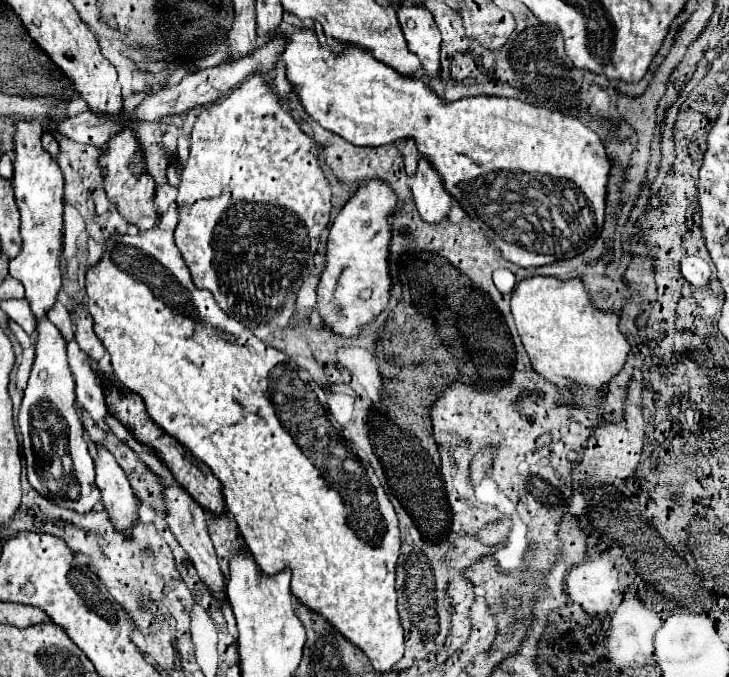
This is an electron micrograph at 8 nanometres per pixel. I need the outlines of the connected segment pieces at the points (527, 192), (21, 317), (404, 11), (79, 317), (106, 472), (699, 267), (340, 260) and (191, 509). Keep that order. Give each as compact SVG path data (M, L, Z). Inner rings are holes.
M299 27L285 33L281 61L303 109L321 127L341 135L353 145L379 147L413 137L419 153L429 157L441 175L445 189L461 203L487 239L499 245L501 255L519 267L539 267L561 257L575 257L595 243L603 229L605 185L609 159L601 139L577 117L561 111L529 105L521 99L467 97L453 103L441 101L421 79L401 75L377 61L363 47L347 47L341 53L323 53L315 27Z
M7 299L7 301L1 305L1 309L7 311L7 315L9 315L15 323L19 323L19 325L29 333L29 337L35 339L33 329L35 329L35 323L37 323L37 321L35 321L33 315L31 315L31 307L29 307L29 301L27 301L27 299Z
M401 5L397 9L397 17L405 33L409 51L419 57L421 67L427 75L427 83L431 83L441 71L441 61L439 61L441 33L433 21L433 15L421 5L415 7Z
M79 301L75 305L75 341L79 343L79 347L95 361L99 361L105 353L105 347L101 345L101 339L95 335L93 331L93 317L89 317L87 307Z
M95 445L97 453L93 457L97 471L97 487L101 491L101 501L111 515L111 521L117 531L129 535L137 515L135 493L127 481L125 471L119 467L115 457L103 447Z
M685 255L679 263L681 267L681 273L683 277L695 285L695 287L705 287L709 285L709 277L711 277L711 269L707 265L707 261L703 261L701 257L695 257L695 255Z
M369 181L369 185L361 185L361 189L349 199L349 203L341 209L341 213L337 215L337 219L331 227L325 269L321 273L321 281L317 287L315 309L321 317L321 321L343 337L359 335L361 329L369 321L373 321L389 303L389 291L391 291L391 277L389 277L389 269L387 269L389 237L391 237L389 217L393 215L393 209L397 207L397 203L399 203L399 199L389 189L389 185L385 185L383 181Z
M161 481L161 485L163 485L163 491L165 491L165 501L167 501L167 525L173 531L173 535L177 537L179 545L185 549L191 563L195 565L195 569L197 569L199 577L203 579L203 583L213 591L215 603L221 605L221 599L225 597L225 583L223 583L223 573L219 569L219 563L217 563L217 557L215 557L211 537L207 533L205 509L187 491L179 489L177 485L167 485L165 481Z

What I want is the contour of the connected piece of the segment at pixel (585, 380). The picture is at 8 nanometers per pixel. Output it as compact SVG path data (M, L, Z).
M527 277L523 279L511 299L511 311L515 317L517 331L521 335L521 341L531 357L533 369L543 375L545 379L553 381L561 389L563 401L571 399L571 387L573 383L585 385L585 387L599 387L605 381L609 381L613 375L619 373L623 367L631 347L625 339L625 335L619 331L619 311L599 311L591 305L589 295L581 283L581 279L555 279L555 277Z

